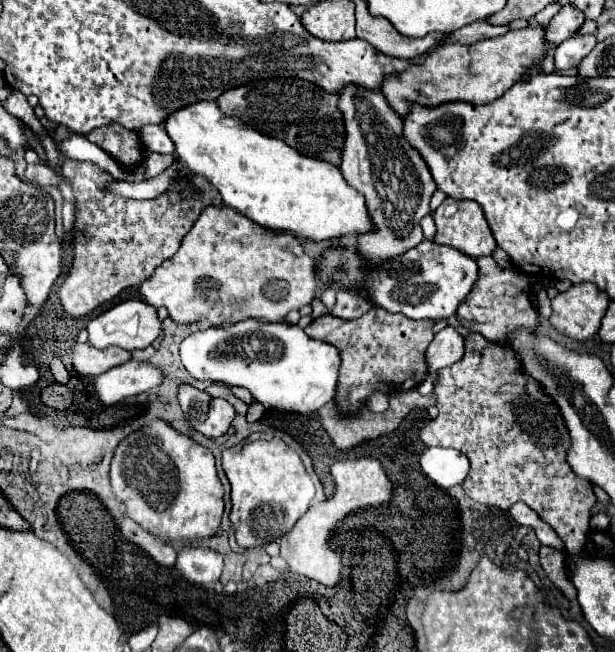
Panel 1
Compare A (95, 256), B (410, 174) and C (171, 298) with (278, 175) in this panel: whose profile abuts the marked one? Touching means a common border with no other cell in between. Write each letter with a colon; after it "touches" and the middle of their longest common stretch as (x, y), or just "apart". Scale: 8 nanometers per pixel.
A: touches (209, 183)
B: touches (364, 201)
C: touches (259, 224)

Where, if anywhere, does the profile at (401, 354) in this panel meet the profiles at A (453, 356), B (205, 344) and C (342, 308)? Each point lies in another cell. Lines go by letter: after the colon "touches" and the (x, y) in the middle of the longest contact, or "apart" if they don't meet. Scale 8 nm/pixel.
A: touches (425, 352)
B: touches (339, 355)
C: touches (353, 318)

